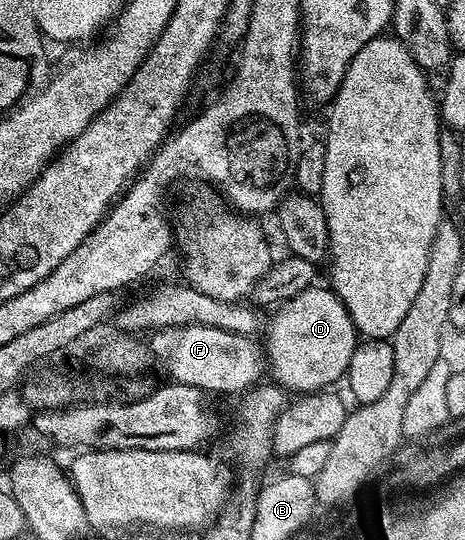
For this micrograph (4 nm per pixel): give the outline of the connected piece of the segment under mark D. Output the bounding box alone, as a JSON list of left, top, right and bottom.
[264,287,360,395]

